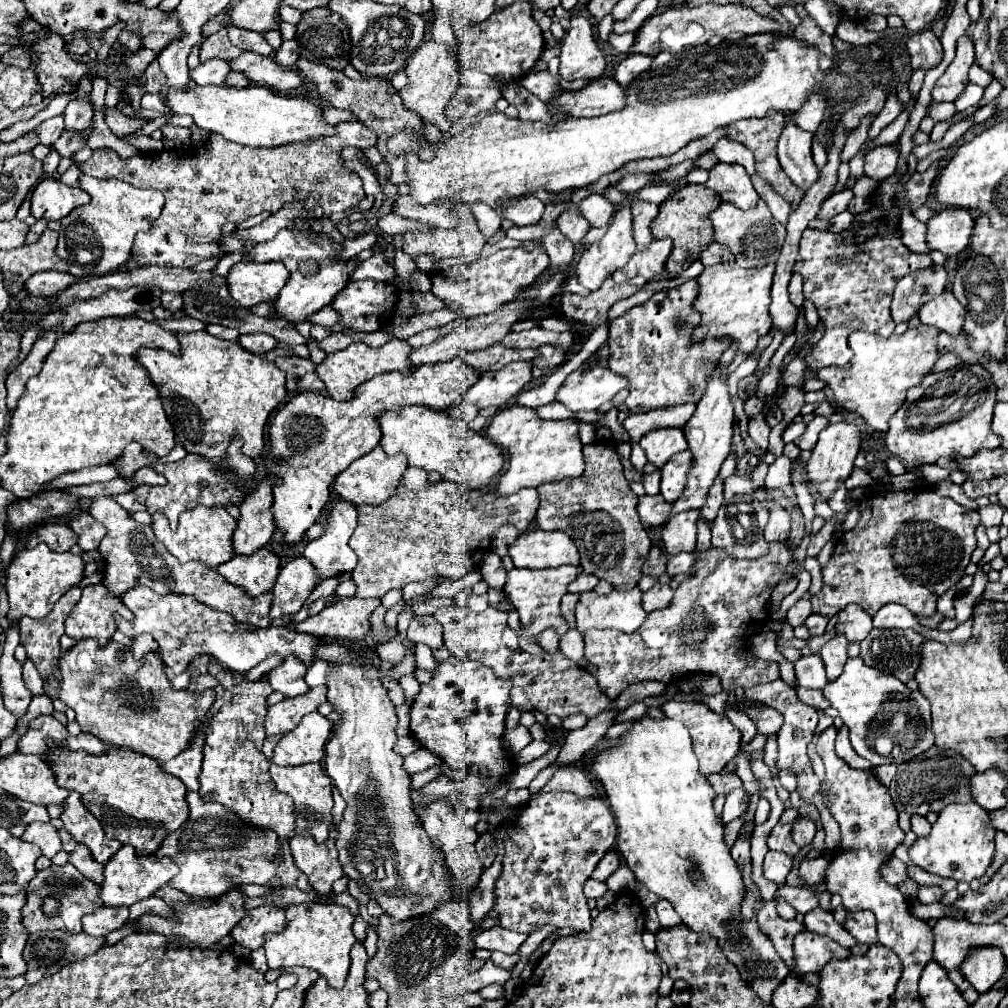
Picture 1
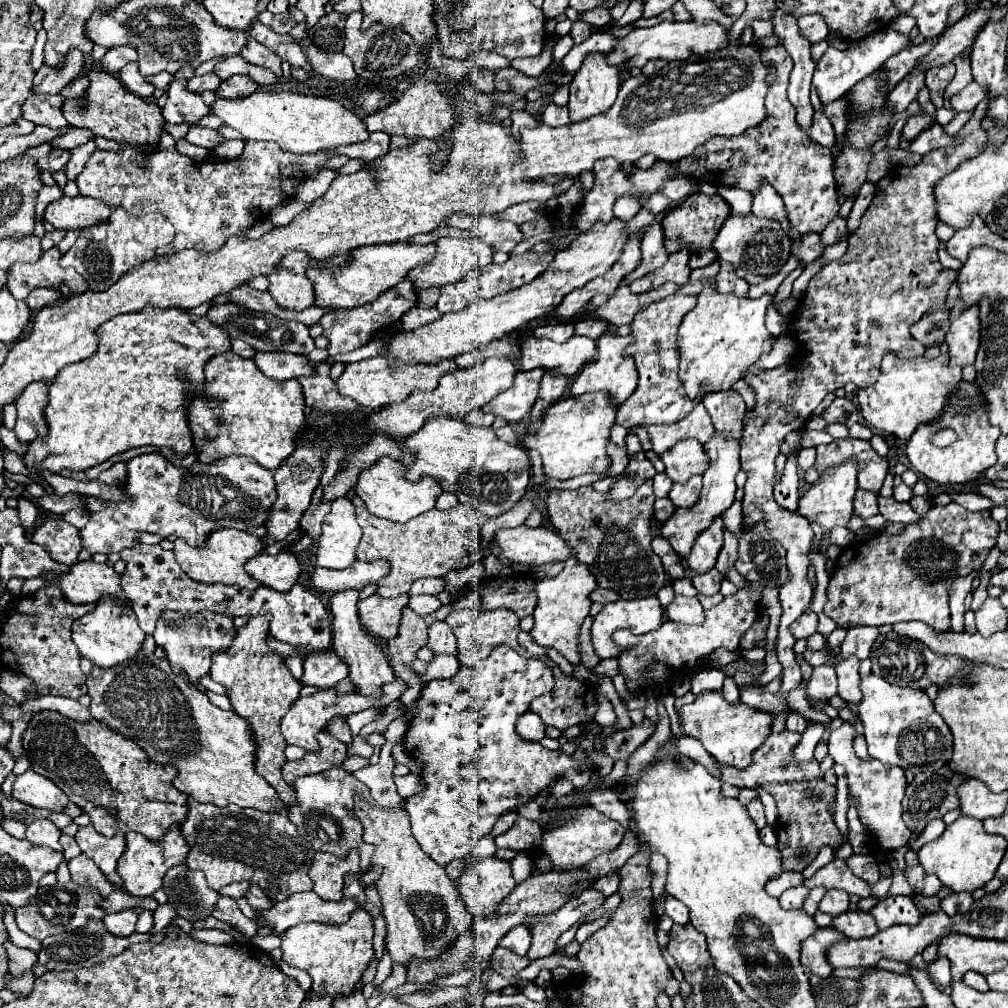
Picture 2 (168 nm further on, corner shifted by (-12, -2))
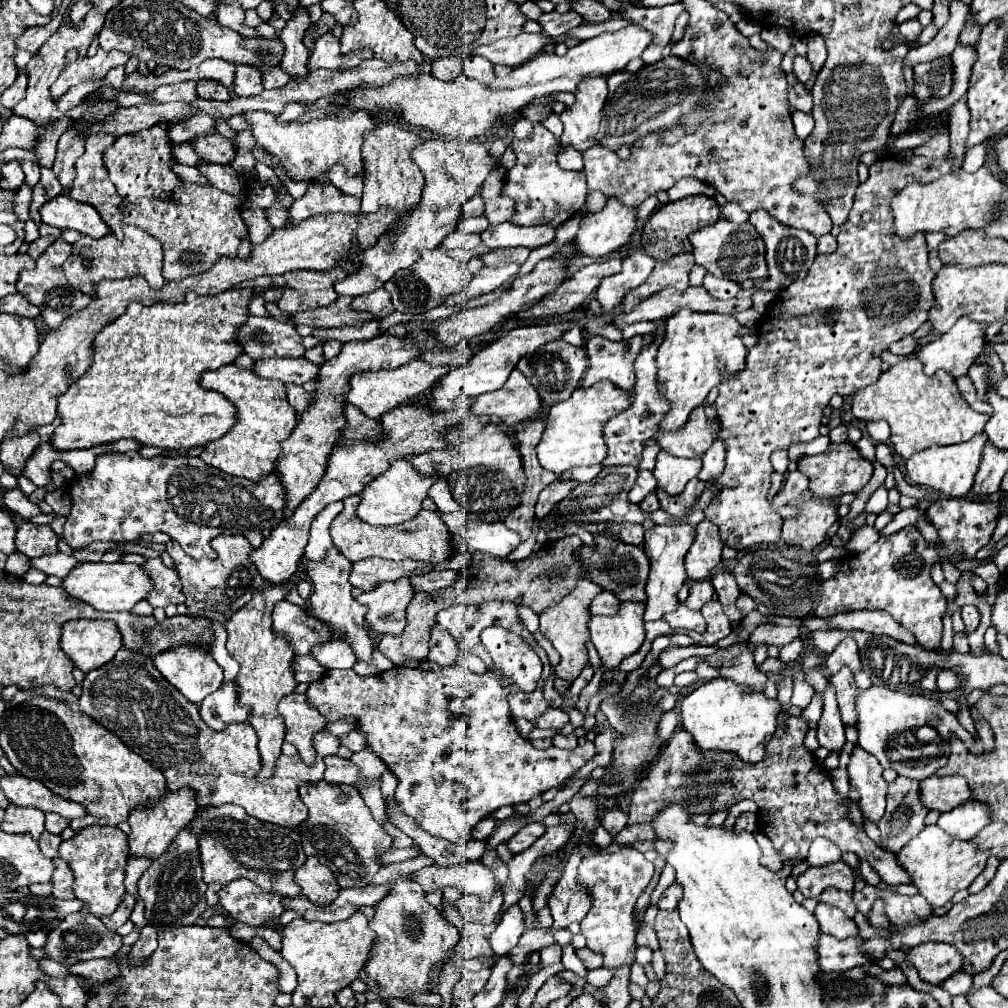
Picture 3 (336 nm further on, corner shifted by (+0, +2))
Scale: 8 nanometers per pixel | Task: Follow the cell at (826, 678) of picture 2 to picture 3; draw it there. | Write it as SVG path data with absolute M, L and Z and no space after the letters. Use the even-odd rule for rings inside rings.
M795 669L793 671L793 679L795 679L795 689L793 689L793 697L791 697L791 705L799 707L799 709L805 709L813 697L813 687L809 683L803 681L803 671L801 669Z

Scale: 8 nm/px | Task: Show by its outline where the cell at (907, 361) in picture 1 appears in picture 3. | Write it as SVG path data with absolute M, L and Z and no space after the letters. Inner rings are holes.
M907 359L889 367L877 383L861 389L853 397L853 415L865 423L885 419L891 427L891 445L903 459L935 445L967 441L969 437L983 433L983 427L989 421L989 415L971 409L961 397L955 381L947 381L947 373L927 377L919 359Z

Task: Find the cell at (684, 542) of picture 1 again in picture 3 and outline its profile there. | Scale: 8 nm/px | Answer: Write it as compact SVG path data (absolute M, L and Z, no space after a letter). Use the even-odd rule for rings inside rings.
M703 519L695 525L695 541L685 555L685 571L691 581L703 581L713 575L713 569L721 563L723 543L719 541L719 531L711 521Z

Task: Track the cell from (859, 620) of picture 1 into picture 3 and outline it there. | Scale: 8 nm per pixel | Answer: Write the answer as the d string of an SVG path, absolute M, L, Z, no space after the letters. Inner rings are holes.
M847 637L827 659L825 665L829 669L829 675L835 675L841 667L849 667L853 673L861 671L861 659L859 659L859 651L857 651L857 643Z

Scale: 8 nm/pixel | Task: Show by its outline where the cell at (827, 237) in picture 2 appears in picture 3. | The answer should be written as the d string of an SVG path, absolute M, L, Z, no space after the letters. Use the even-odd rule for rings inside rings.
M823 235L823 237L819 237L819 241L817 241L817 253L819 253L819 255L823 255L823 253L833 253L835 249L837 249L837 241L835 241L833 235Z

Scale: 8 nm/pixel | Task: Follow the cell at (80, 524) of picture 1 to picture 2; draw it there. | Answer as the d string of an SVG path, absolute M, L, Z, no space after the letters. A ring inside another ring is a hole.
M157 453L139 455L129 461L125 491L131 501L109 503L107 509L93 513L89 523L81 529L83 547L89 553L119 553L139 541L137 531L149 531L161 537L175 533L187 539L189 545L203 545L211 529L229 525L245 531L251 525L263 525L263 521L267 521L267 509L271 501L275 501L271 471L255 465L255 461L247 461L247 457L235 455L211 465L195 463L191 469L177 469Z

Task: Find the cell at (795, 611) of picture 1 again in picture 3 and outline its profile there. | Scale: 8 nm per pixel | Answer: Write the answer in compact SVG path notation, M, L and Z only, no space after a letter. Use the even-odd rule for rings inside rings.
M759 625L751 637L749 637L749 643L753 647L759 647L759 645L777 645L777 647L783 647L787 643L791 643L793 639L801 637L801 629L799 627L781 627L781 625Z

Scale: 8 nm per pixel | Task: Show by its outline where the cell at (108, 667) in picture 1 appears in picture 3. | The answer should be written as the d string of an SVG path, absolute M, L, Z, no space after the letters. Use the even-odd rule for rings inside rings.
M131 651L117 653L117 657L109 661L107 665L95 671L89 671L83 681L83 695L79 699L79 707L83 713L91 715L103 727L107 727L117 737L121 737L137 755L141 755L153 767L161 769L165 773L167 787L171 791L177 791L185 785L193 787L197 791L199 807L233 803L243 807L247 815L259 821L297 829L307 819L307 807L299 799L299 785L317 783L323 779L325 763L305 765L299 755L281 755L275 761L273 777L264 782L257 781L257 773L261 771L261 755L257 749L255 729L249 723L235 723L235 725L229 725L225 731L207 729L207 725L203 725L203 721L199 719L197 707L191 705L171 683L167 683L163 675L155 669L155 665L147 661L147 657L141 657L139 653L131 653Z

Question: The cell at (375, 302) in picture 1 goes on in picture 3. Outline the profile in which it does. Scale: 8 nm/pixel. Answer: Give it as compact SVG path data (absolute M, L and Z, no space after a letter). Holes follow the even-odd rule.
M377 289L377 291L367 293L363 297L355 297L353 309L355 311L369 311L369 313L375 313L377 317L387 317L395 311L391 305L391 297L387 297L385 289Z

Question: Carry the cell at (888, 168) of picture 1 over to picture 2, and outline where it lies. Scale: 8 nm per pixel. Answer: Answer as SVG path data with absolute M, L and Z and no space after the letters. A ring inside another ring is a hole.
M923 115L923 117L909 117L907 119L907 125L903 127L903 137L907 139L907 141L913 141L921 131L925 131L927 127L931 127L931 123L933 123L933 117L929 117L929 115Z

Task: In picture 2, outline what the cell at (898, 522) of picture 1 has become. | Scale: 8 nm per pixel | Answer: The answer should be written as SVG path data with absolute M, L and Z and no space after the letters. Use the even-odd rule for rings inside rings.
M959 503L945 507L933 505L917 523L905 525L897 535L875 531L871 539L855 543L841 553L835 565L835 573L827 587L827 605L823 613L837 625L887 625L899 621L923 621L935 631L949 631L949 589L959 577L967 577L971 571L981 569L989 549L997 543L999 523L989 511L967 511Z

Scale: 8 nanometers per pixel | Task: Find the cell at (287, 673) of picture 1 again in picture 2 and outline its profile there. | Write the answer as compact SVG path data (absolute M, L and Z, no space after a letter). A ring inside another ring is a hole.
M333 651L311 653L303 659L301 683L317 689L331 689L347 677L347 665L335 657Z

